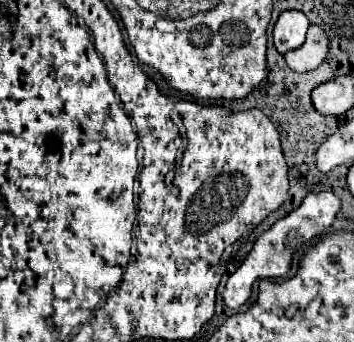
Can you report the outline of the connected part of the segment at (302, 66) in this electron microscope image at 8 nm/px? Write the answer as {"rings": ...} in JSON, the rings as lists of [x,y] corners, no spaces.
{"rings":[[[311,25],[307,31],[307,41],[299,49],[285,53],[285,61],[293,71],[305,73],[317,69],[325,61],[327,53],[329,53],[329,35],[319,25]]]}

